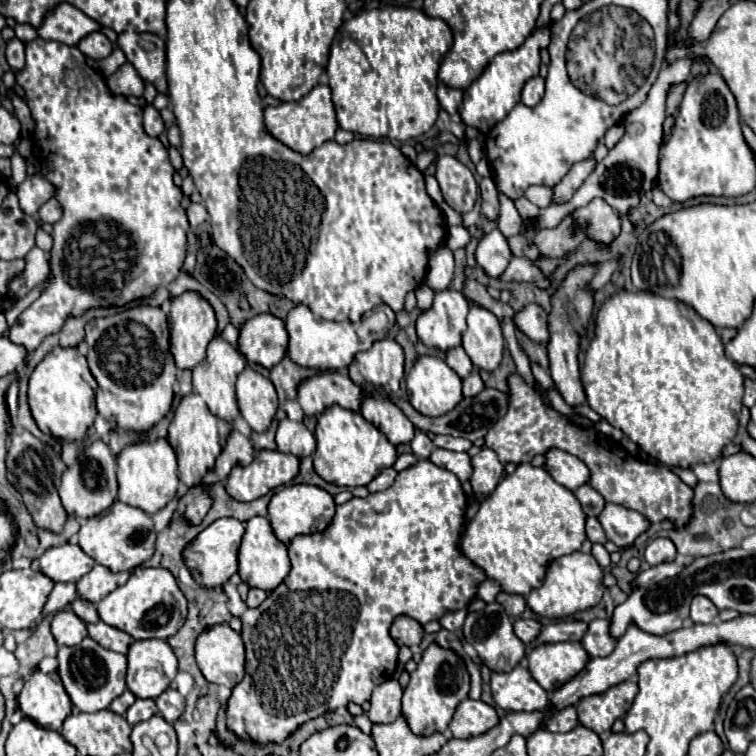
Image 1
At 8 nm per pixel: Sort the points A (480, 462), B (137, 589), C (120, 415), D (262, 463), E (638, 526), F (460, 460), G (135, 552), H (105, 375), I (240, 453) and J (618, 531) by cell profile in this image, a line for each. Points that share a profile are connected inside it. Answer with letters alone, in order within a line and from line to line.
A
B
C H
D
E J
F
G
I

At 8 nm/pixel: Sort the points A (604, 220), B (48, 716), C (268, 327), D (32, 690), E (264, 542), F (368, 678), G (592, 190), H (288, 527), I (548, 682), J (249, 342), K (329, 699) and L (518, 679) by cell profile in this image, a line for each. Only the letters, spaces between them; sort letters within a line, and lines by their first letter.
A
B D
C J
E
F K
G
H
I
L

